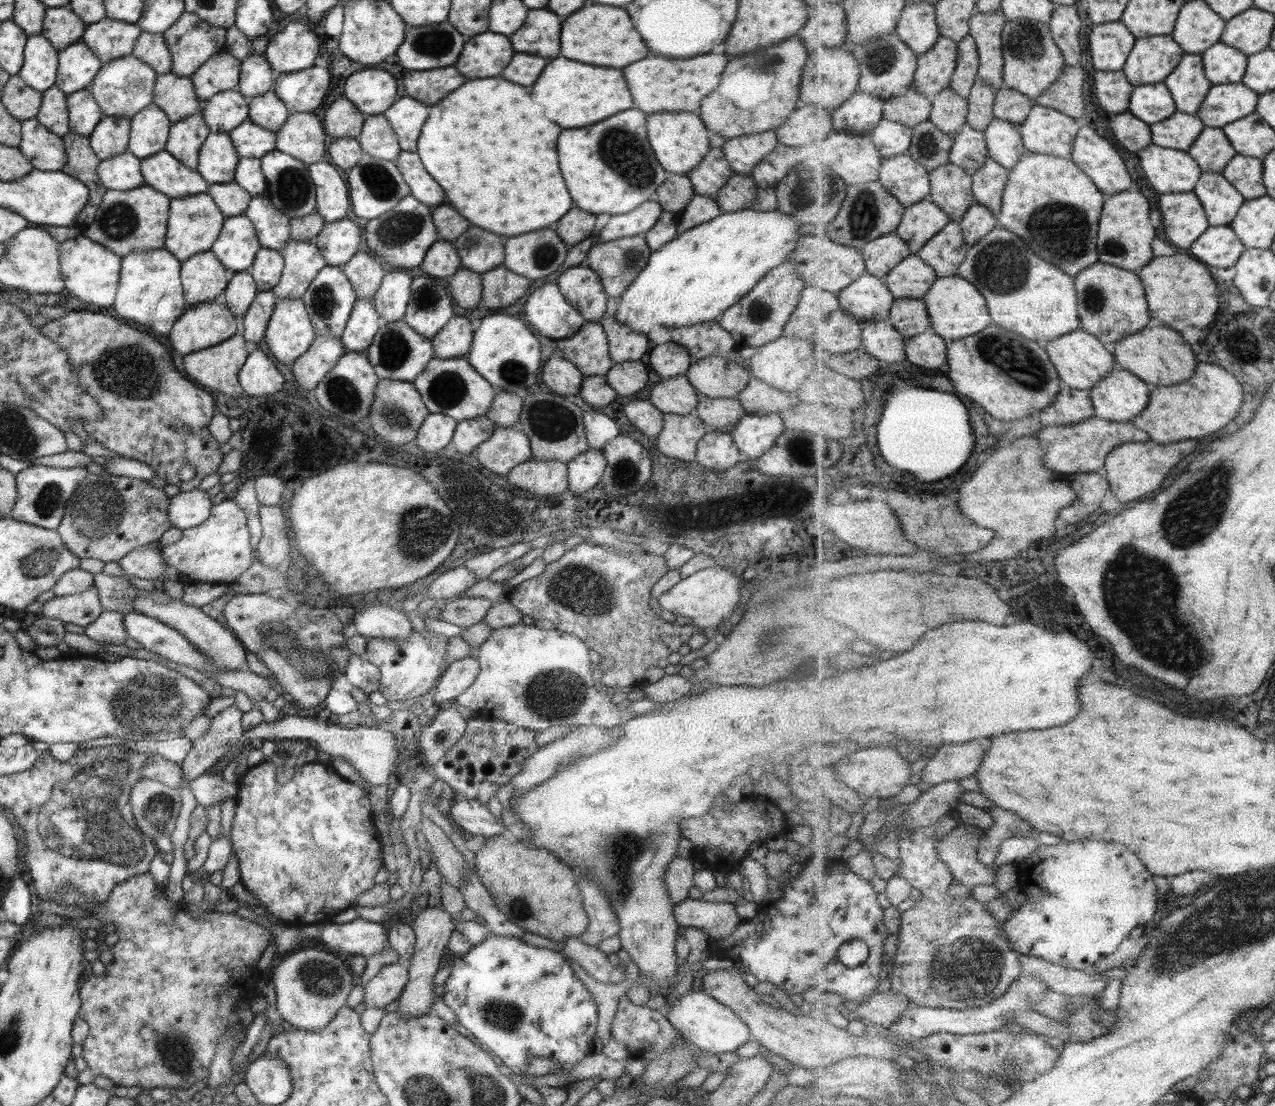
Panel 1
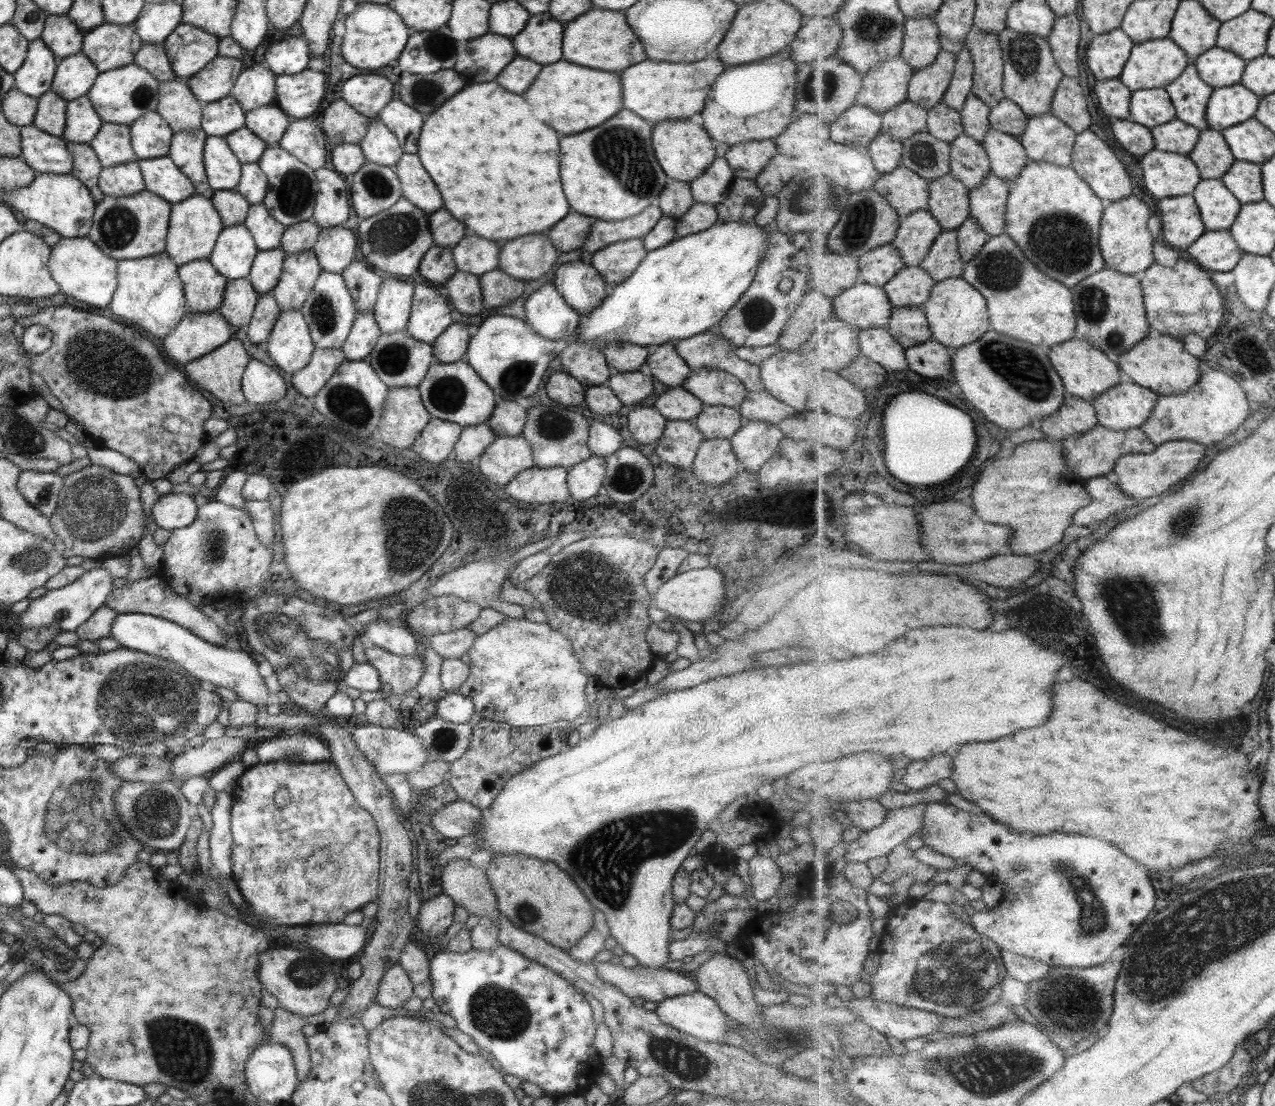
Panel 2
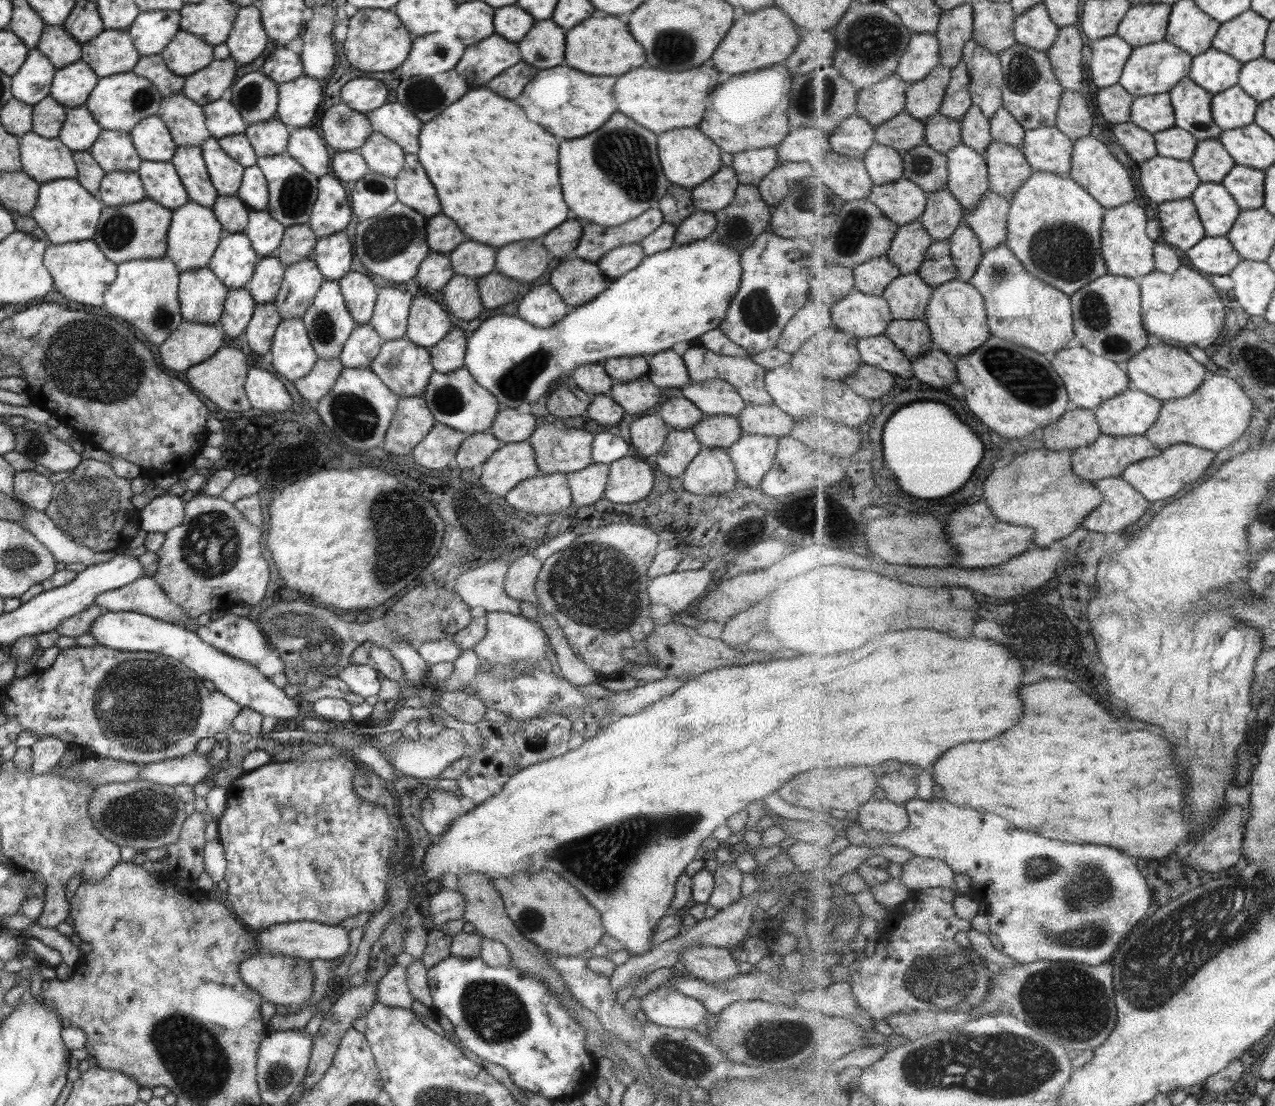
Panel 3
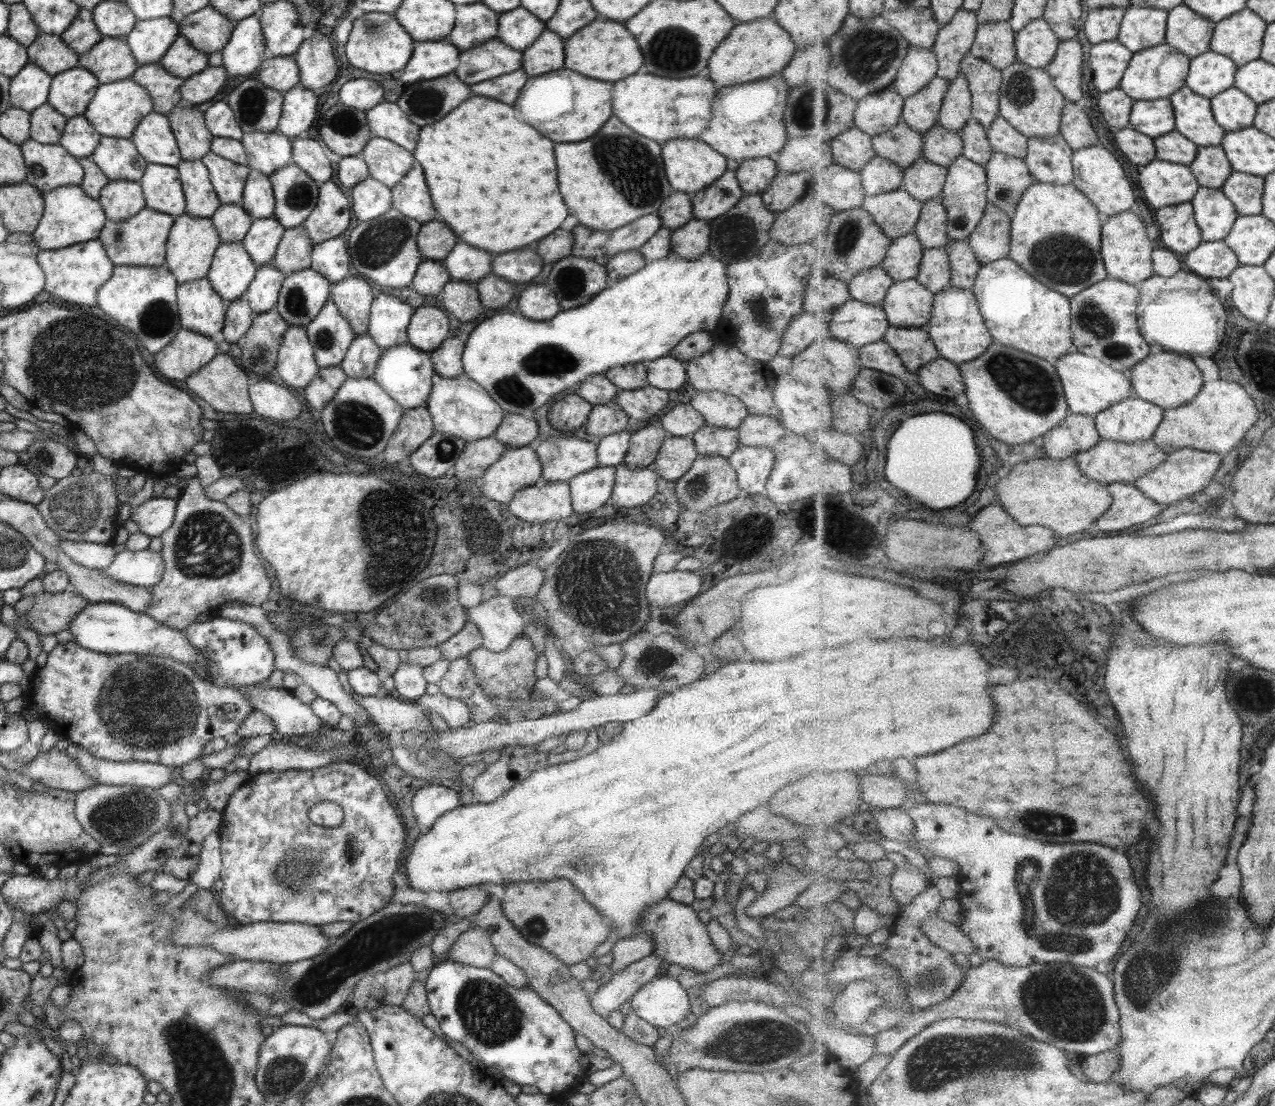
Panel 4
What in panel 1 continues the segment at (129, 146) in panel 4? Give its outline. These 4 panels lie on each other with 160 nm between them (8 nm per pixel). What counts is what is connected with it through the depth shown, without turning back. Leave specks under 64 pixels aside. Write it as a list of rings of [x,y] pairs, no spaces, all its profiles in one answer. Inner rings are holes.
[[[103,116],[88,136],[93,154],[101,161],[126,151],[130,131],[129,119]]]

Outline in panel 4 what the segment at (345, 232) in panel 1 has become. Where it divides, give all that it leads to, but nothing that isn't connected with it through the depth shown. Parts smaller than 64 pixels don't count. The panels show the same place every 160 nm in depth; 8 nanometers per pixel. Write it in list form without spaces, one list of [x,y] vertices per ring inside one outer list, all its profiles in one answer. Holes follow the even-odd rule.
[[[341,236],[313,245],[310,259],[310,269],[324,276],[331,286],[352,273],[346,243]]]

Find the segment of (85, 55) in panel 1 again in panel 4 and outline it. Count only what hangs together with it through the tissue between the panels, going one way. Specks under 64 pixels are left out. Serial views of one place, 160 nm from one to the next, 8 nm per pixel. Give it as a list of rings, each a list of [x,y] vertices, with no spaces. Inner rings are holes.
[[[79,66],[52,76],[46,103],[65,118],[82,115],[87,110],[98,80]]]

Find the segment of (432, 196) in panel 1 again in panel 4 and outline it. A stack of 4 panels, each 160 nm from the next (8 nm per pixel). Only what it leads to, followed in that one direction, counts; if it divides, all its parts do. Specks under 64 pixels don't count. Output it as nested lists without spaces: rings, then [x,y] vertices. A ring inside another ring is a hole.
[[[414,160],[409,172],[392,186],[392,208],[399,214],[418,222],[419,224],[433,220],[433,208],[429,202],[429,194],[423,182],[421,165]]]

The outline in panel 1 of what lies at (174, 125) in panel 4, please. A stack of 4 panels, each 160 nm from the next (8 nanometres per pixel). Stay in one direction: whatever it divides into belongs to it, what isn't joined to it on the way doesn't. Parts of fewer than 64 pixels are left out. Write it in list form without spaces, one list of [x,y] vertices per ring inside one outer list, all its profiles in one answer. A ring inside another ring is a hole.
[[[171,72],[156,75],[152,102],[164,112],[170,124],[198,114],[202,102],[195,97],[191,80]]]

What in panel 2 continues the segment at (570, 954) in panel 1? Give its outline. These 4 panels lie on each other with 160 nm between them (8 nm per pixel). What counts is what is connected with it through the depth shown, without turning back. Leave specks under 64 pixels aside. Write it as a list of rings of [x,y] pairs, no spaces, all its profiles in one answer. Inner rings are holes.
[[[594,963],[597,969],[597,978],[601,982],[611,984],[613,988],[617,988],[619,992],[629,998],[642,998],[644,1002],[661,1002],[672,996],[691,994],[698,992],[697,984],[693,980],[689,980],[684,972],[677,970],[653,968],[653,967],[623,967],[623,965],[611,965],[611,963]]]

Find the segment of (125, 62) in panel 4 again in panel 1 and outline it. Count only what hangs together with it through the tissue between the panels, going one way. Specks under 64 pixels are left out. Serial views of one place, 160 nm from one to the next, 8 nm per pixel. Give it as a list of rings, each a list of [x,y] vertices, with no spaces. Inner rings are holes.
[[[103,18],[85,27],[80,41],[103,65],[110,60],[132,54],[133,45],[141,30],[136,24],[126,24]]]

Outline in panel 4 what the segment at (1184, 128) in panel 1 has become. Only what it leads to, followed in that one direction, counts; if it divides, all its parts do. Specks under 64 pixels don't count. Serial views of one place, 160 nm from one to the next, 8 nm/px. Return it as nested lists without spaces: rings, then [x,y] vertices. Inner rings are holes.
[[[1177,130],[1158,136],[1154,143],[1157,159],[1185,165],[1190,165],[1197,158],[1200,148]]]

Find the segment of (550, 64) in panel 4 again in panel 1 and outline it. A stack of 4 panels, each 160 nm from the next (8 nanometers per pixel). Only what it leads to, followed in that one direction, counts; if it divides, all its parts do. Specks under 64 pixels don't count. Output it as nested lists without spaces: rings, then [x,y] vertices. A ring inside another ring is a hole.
[[[529,10],[525,24],[516,30],[508,39],[514,52],[524,52],[557,58],[559,56],[559,20],[547,10]]]

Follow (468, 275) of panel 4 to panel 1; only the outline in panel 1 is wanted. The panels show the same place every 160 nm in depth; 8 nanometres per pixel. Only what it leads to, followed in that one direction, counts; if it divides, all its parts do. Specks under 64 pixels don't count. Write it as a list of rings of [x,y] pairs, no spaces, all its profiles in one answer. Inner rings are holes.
[[[471,226],[451,243],[459,255],[461,267],[480,275],[501,265],[503,242],[505,238]]]

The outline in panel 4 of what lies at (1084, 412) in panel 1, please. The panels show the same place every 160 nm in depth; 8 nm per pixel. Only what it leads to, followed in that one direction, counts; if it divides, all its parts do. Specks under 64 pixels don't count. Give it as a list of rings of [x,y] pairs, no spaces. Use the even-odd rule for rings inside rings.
[[[1071,413],[1068,418],[1045,435],[1044,451],[1048,458],[1065,460],[1075,457],[1079,452],[1091,450],[1101,443],[1094,416]]]

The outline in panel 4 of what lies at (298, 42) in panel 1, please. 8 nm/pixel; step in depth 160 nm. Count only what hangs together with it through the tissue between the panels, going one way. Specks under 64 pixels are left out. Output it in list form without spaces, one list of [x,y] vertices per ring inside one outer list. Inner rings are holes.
[[[277,56],[262,60],[256,78],[265,87],[281,94],[299,82],[298,68],[293,56]]]

